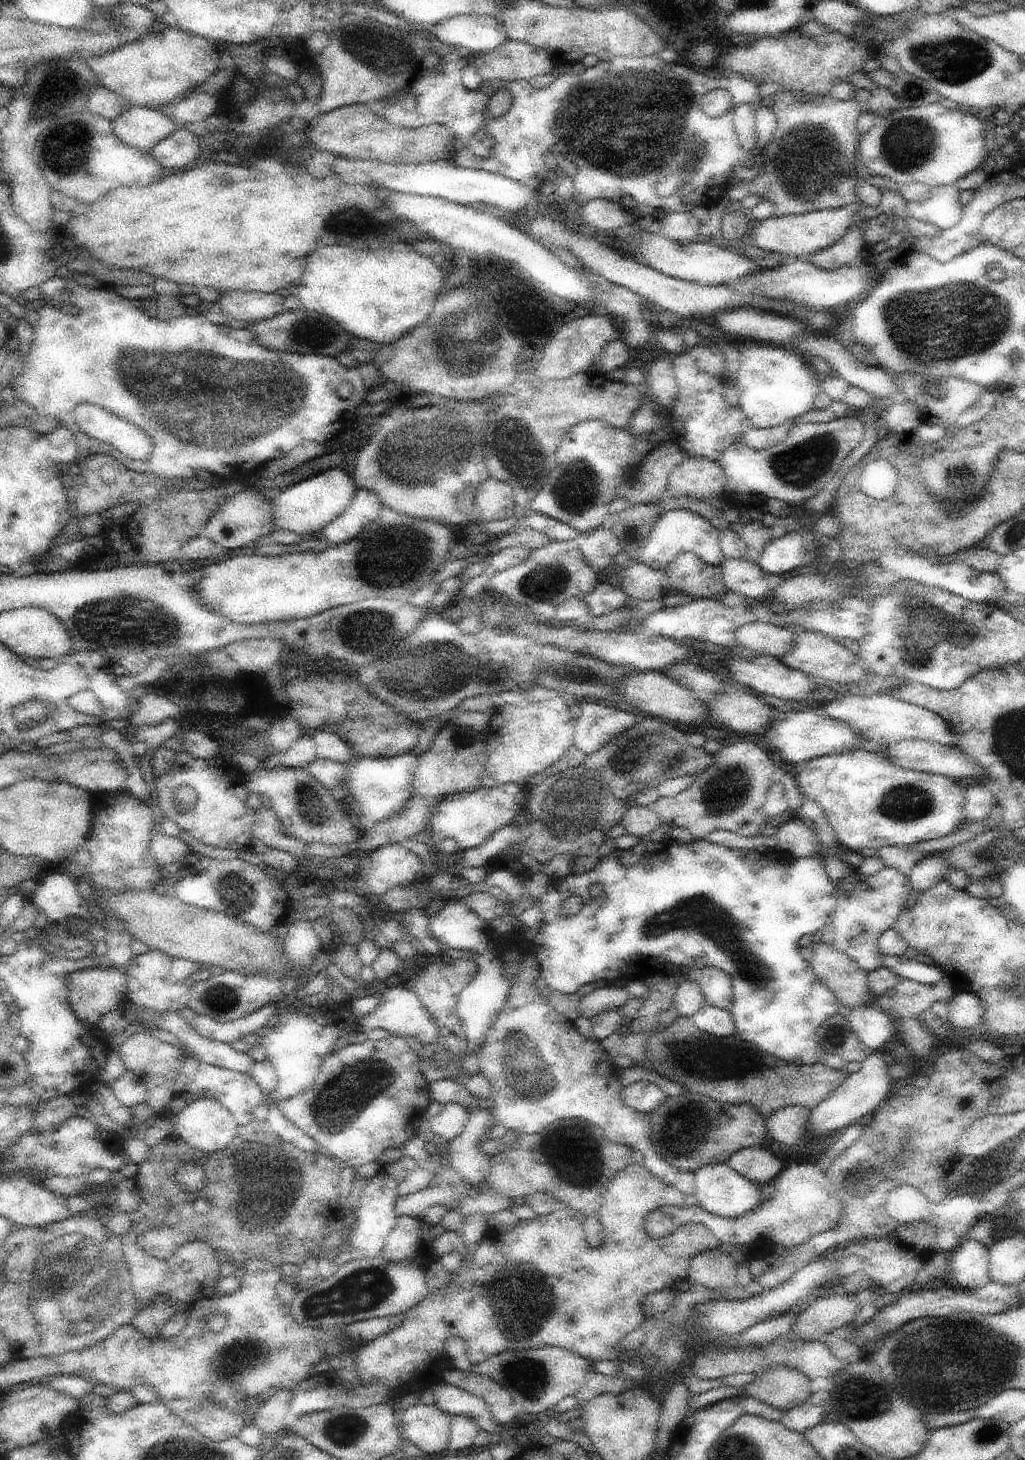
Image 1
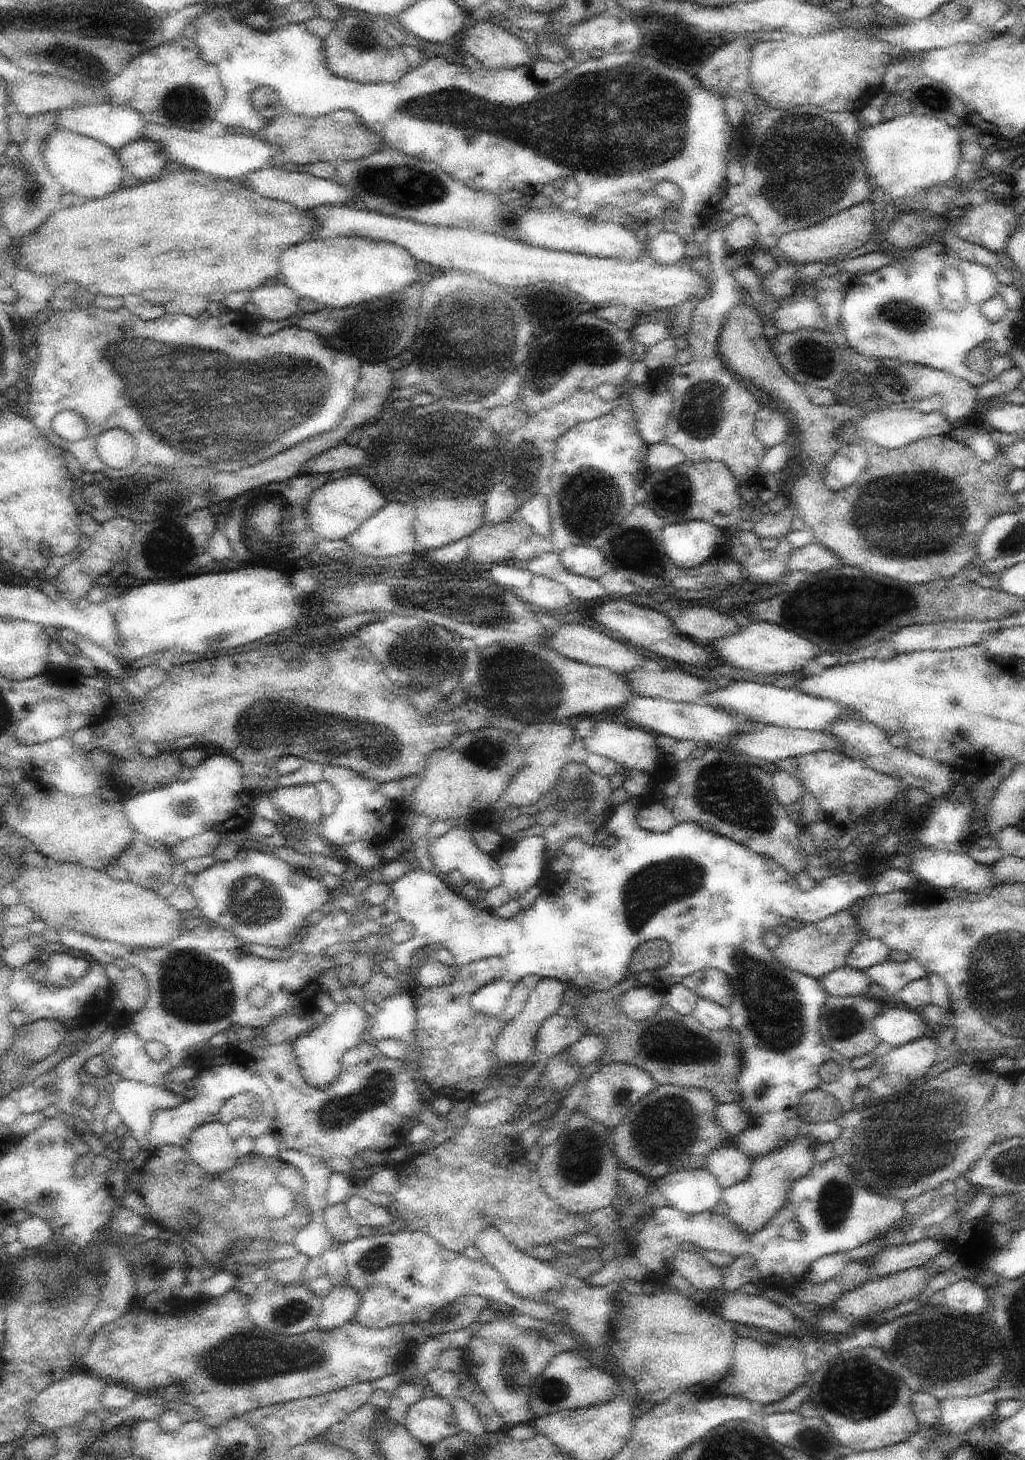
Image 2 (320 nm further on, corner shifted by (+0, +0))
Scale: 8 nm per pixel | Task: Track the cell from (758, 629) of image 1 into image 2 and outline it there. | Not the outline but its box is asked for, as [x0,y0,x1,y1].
[671,606,740,646]

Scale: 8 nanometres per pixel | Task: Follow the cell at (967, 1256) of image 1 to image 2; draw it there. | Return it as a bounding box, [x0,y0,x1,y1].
[942,1279,988,1314]

